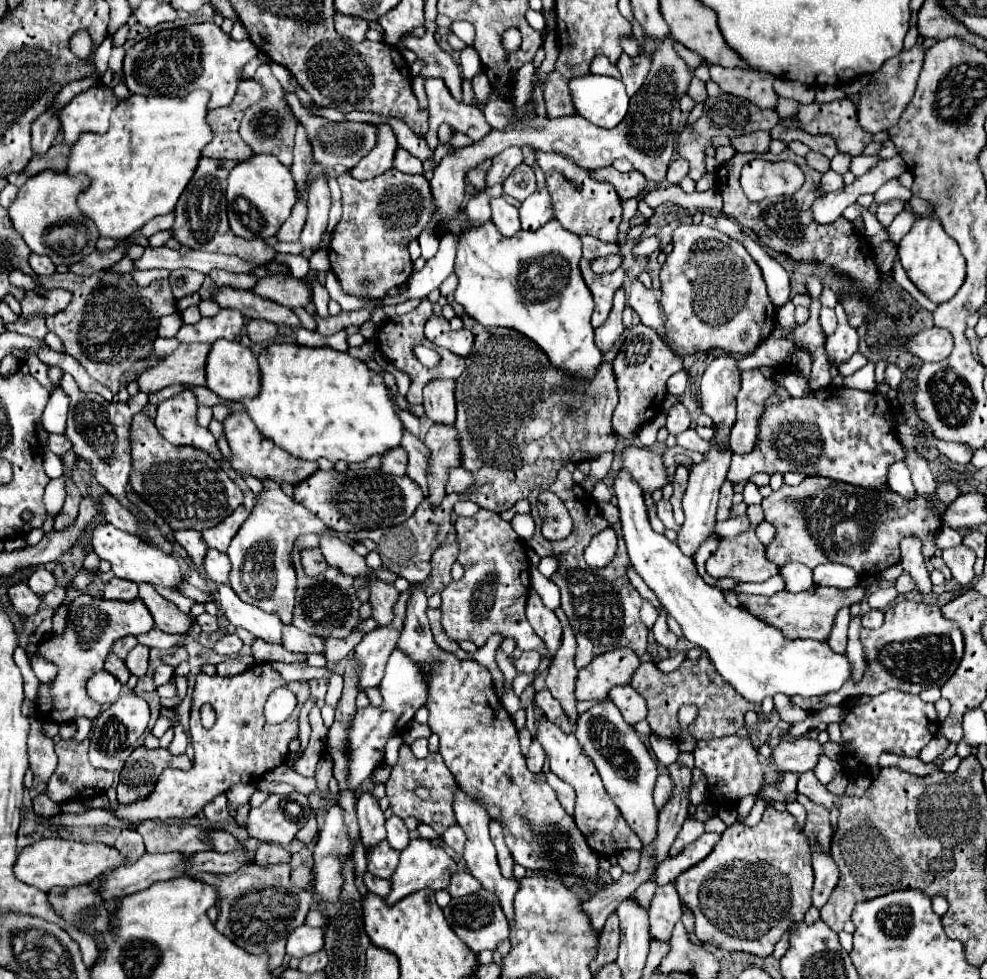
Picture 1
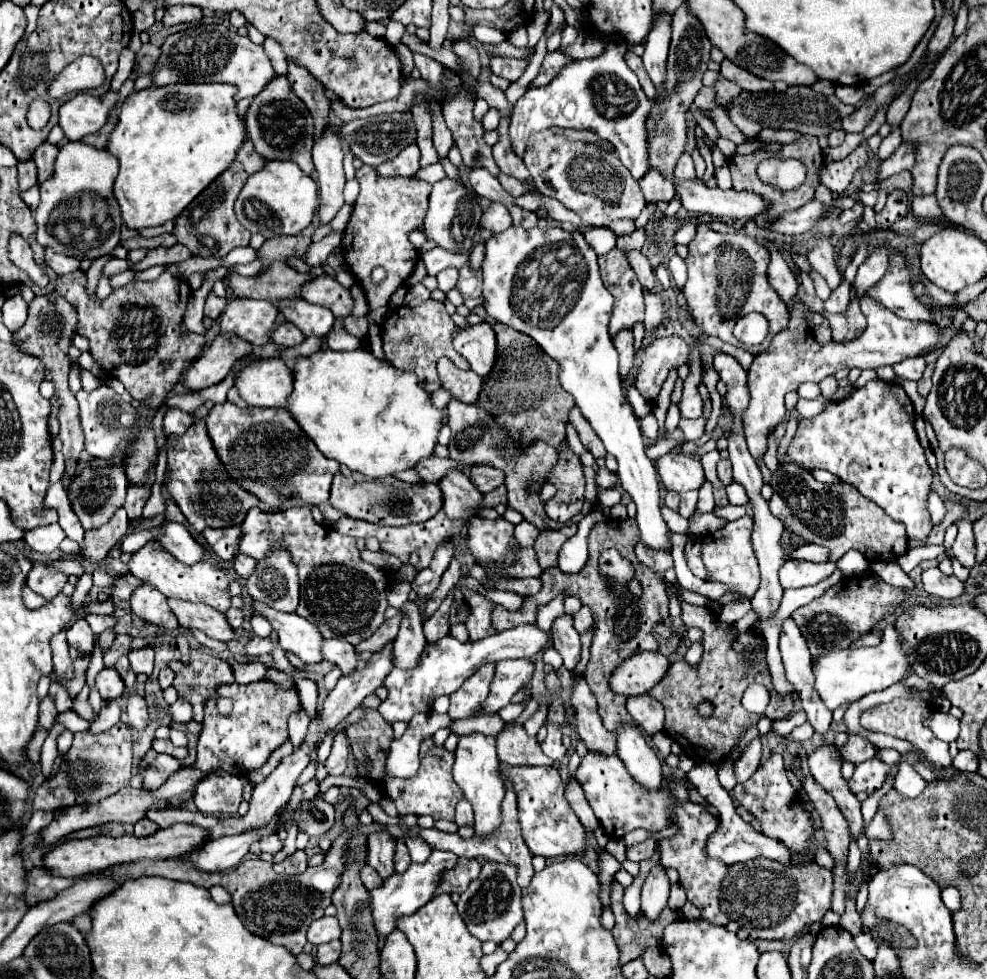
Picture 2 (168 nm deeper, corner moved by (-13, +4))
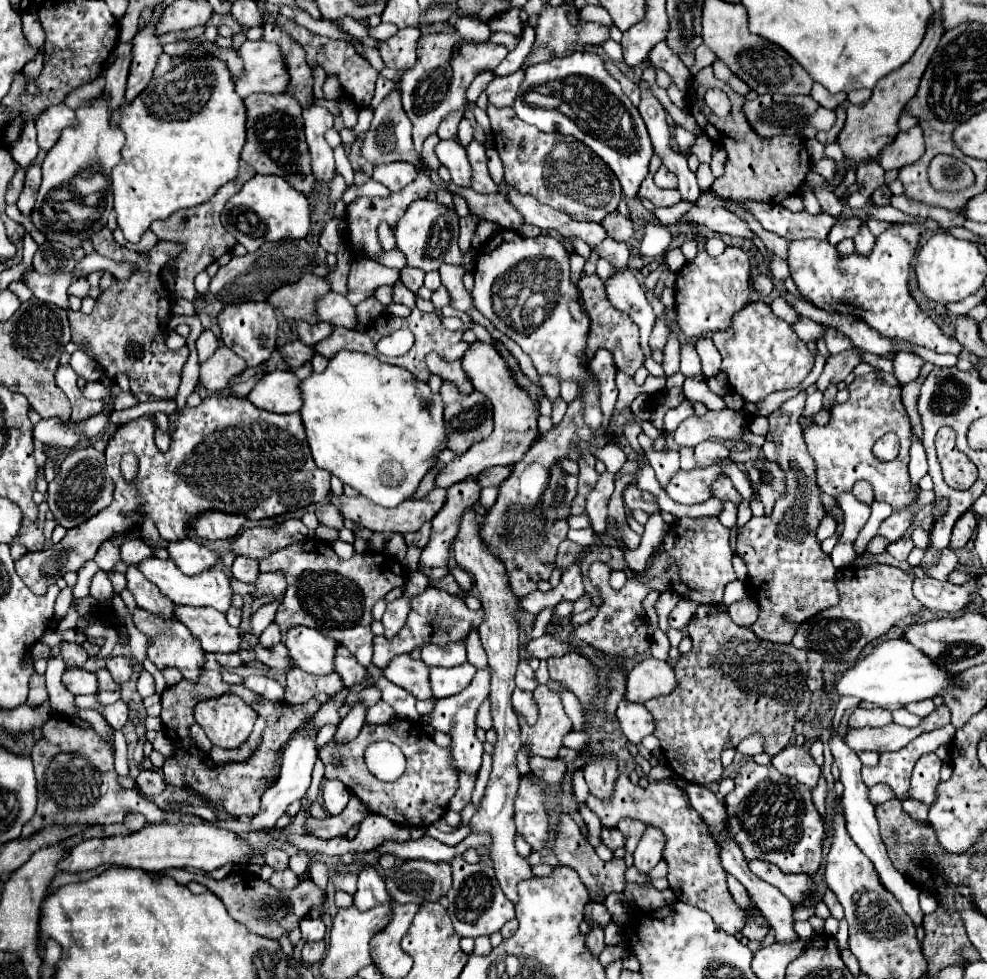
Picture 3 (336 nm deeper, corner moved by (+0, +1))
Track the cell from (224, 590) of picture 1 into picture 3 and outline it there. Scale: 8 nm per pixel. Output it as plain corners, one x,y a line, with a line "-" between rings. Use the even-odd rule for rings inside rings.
292,626
286,630
284,640
290,660
294,666
310,674
330,674
334,672
334,650
338,642
322,636
318,630
308,626

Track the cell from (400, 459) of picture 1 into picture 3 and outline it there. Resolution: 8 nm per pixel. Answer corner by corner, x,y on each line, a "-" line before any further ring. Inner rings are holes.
482,340
472,342
470,350
466,350
466,354
462,356
462,368
464,368
464,374
470,376
474,390
478,390
480,394
484,394
490,400
492,410
494,410
494,430
484,442
476,442
466,454
456,456
452,462
448,462
438,472
436,476
438,488
448,488
448,486
462,482
462,478
478,476
482,470
490,466
516,464
528,452
528,448
532,446
538,434
538,424
536,424
538,410
532,406
528,394
514,384
514,380
510,378
510,370
506,368
506,362
500,358
500,354
490,344

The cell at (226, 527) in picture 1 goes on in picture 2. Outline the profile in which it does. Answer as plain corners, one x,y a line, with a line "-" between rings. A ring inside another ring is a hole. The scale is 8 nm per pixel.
253,507
241,527
241,553
251,555
257,561
265,559
273,549
285,549
291,553
301,583
301,601
295,613
311,619
325,639
343,639
359,645
381,627
387,609
385,591
389,585
389,571
365,563
359,557
353,537
339,535
335,529
315,523
307,507
291,507
281,513
263,513

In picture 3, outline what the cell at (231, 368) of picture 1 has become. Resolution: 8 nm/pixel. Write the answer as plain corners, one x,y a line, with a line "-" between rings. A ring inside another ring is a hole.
272,370
256,382
246,398
262,410
292,414
302,408
298,384
300,380
294,376
292,370

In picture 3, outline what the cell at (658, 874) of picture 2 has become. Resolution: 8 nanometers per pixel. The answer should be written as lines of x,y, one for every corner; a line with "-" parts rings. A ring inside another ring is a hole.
652,826
646,828
634,852
634,866
638,868
638,872
648,878
650,870
662,860
662,850
664,850
664,834

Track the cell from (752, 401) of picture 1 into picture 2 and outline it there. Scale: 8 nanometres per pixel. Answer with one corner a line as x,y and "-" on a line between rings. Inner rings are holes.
757,239
761,245
765,245
771,253
771,263
767,267
767,277
769,285
775,289
775,293
781,297
781,301
787,305
789,311
789,325
779,331
769,343
769,347
753,357
753,363
747,371
749,379
749,391
751,391
751,401
745,413
741,415
745,439
749,445
751,455
755,461
761,461
765,451
767,451
767,435
771,429
775,429
783,417
785,417
785,395
787,391
797,391
801,383
819,383
821,379
835,375
839,369
877,369
883,365
895,365
907,357
923,355
927,349
935,347
939,337
941,337
941,327
935,327
931,323
919,323
919,321
903,321
895,313
887,311
881,303
871,299
869,295
861,297
861,311
867,319
867,329
861,337
853,339
851,343
827,343
819,345
815,337
809,333
811,329
805,323
805,315
799,307
793,307
793,297
797,293
797,279
795,273
787,267
783,261
781,253
771,241

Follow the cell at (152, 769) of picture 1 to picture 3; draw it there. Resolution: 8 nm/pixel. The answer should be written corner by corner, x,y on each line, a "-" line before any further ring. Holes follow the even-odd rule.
142,770
136,778
136,784
140,788
140,792
146,796
146,798
152,798
152,796
158,796
164,792
166,784
164,784
164,778
156,772
156,770

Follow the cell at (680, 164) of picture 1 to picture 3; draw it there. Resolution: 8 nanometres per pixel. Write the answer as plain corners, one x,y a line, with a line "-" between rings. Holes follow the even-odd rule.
666,166
658,168
658,172
654,174
654,182
660,188
678,188
678,178
674,178
674,174
670,174
670,170
666,170

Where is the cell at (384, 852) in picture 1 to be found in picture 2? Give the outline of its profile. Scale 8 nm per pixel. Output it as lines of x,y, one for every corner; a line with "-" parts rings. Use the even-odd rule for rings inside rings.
399,839
397,845
395,845
395,871
397,871
397,873
403,873
409,865
411,865
411,859
409,859
407,845

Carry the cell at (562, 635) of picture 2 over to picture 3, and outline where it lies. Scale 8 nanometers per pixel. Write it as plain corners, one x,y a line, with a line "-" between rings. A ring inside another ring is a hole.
578,652
564,654
562,658
548,658
550,678
566,684
582,704
588,704
596,694
596,676
592,664

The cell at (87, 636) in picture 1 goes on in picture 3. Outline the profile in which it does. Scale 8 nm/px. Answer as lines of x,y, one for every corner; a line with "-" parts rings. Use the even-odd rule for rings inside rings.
130,566
126,572
126,588
132,592
136,606
150,612
150,614
158,614
164,618
172,616
172,602
160,594
160,590
144,578
144,574
140,570
136,570
136,566

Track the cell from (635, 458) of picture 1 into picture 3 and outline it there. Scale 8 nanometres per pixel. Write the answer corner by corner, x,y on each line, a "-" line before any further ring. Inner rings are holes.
718,466
678,470
664,486
668,496
680,504
698,504
712,496
710,484
720,476

